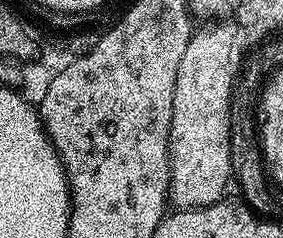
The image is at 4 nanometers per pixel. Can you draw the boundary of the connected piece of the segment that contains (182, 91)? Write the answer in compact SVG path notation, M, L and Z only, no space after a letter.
M234 19L216 20L202 26L204 29L196 28L189 39L189 47L185 47L185 56L181 58L181 64L177 66L177 87L173 91L173 119L171 120L171 134L169 135L169 159L171 160L171 192L169 201L176 210L200 209L215 205L224 200L227 184L233 181L233 158L231 156L231 97L234 95L236 82L240 73L243 72L244 58L249 53L249 36L238 21Z

